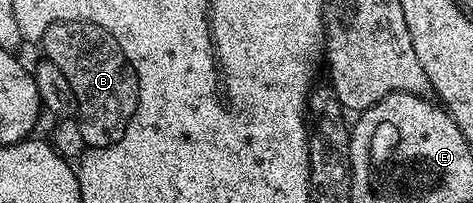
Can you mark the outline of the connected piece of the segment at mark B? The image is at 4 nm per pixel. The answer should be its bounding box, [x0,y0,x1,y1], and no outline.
[41,22,138,147]

